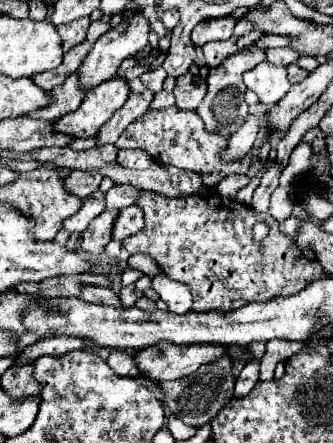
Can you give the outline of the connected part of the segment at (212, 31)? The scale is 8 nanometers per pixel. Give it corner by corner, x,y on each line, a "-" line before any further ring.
222,16
222,18
212,18
212,20
202,20
194,30
192,30
192,42
196,46
202,46
210,40
226,40
232,36
232,30
236,26
234,16

